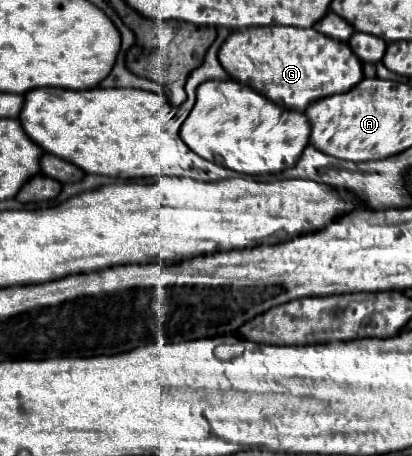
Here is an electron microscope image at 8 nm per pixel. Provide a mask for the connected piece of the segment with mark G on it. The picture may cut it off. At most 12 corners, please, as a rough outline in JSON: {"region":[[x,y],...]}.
{"region":[[248,27],[218,51],[234,81],[304,111],[362,81],[342,41]]}

